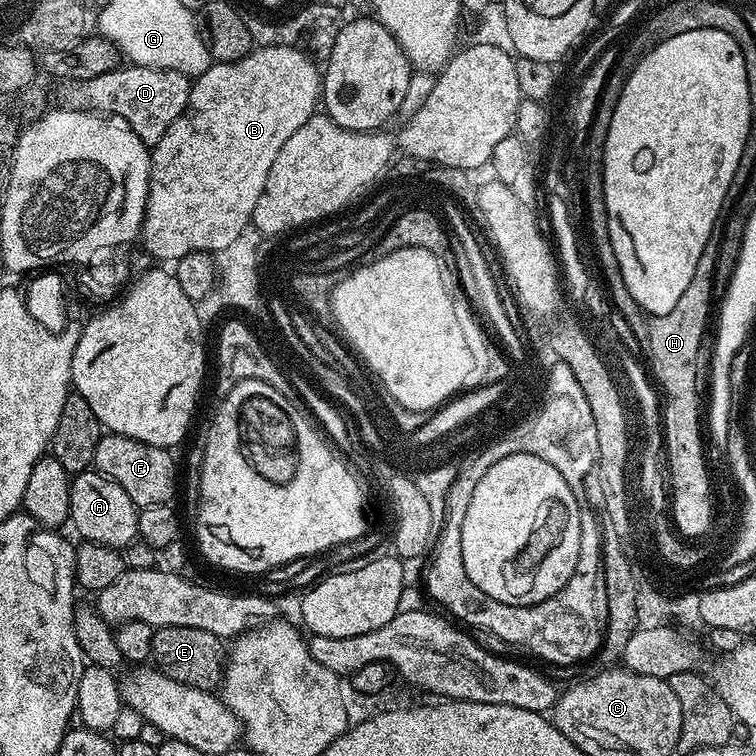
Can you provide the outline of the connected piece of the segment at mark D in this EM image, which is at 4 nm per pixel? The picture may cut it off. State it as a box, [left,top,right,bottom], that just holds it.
[79,66,192,146]

